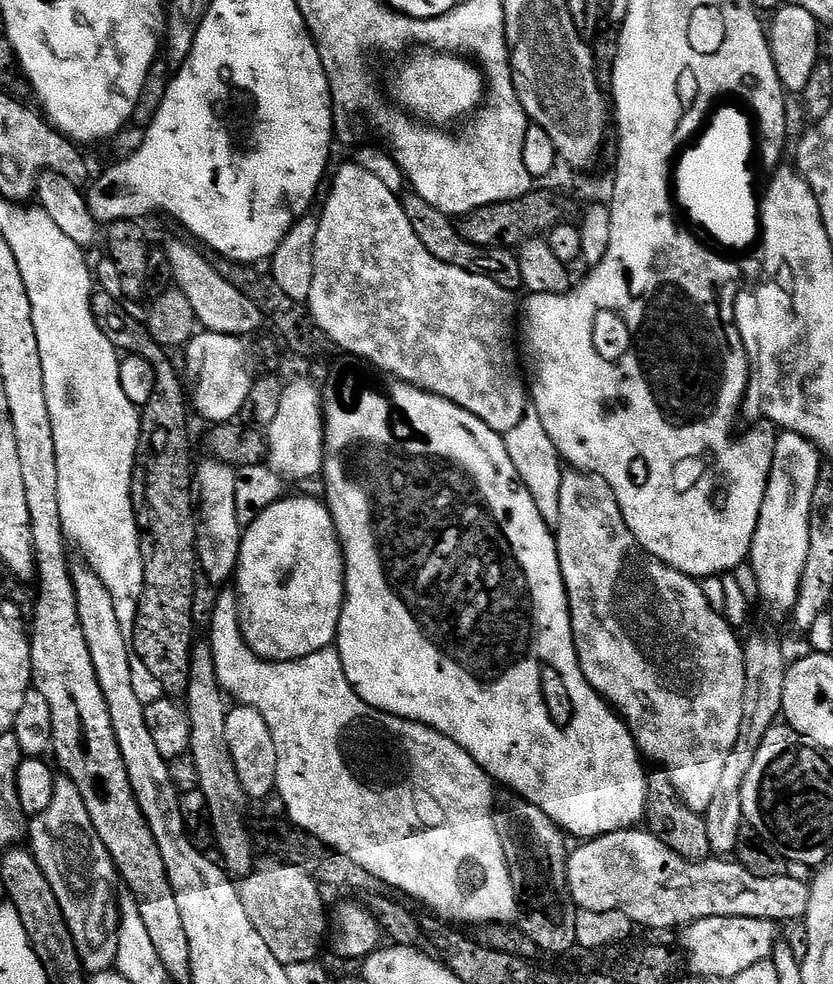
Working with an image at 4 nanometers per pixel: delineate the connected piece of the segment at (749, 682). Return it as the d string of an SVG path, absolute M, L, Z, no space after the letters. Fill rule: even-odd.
M752 640L744 644L744 669L746 670L746 690L742 694L742 726L738 726L738 742L726 758L726 766L714 799L702 813L706 822L706 838L710 838L710 853L716 858L728 858L735 853L741 832L745 831L746 821L742 810L742 782L746 782L746 770L754 763L754 754L762 746L762 738L777 723L784 711L784 652L772 640Z

